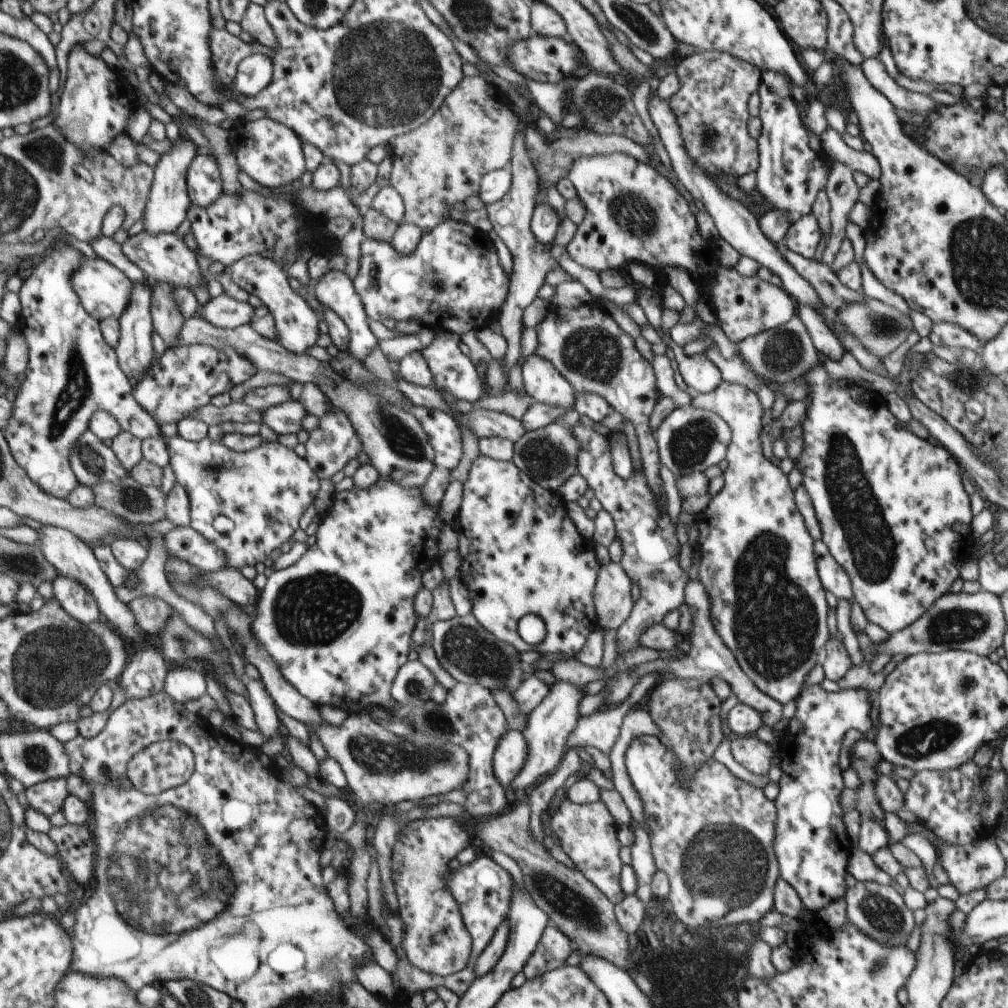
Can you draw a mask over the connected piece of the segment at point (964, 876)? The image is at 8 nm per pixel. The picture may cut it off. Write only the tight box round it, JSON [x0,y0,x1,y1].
[935,839,1004,895]

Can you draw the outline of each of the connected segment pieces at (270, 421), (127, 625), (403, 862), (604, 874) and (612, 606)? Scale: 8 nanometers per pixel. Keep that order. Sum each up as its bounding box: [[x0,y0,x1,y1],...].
[[263,400,308,435],[38,525,146,642],[391,817,473,977],[549,798,626,905],[593,562,632,631]]

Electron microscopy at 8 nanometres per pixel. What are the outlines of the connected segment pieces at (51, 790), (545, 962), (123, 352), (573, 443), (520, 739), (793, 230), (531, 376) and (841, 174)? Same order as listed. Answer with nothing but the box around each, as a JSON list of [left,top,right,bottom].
[[27,779,70,818],[524,924,572,980],[117,283,156,383],[511,421,581,492],[493,729,528,788],[782,213,820,260],[522,354,577,409],[822,162,859,267]]

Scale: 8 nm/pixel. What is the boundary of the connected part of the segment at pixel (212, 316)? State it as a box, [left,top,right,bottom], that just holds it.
[200,294,256,329]

